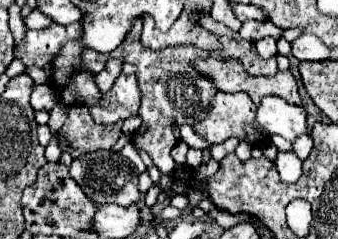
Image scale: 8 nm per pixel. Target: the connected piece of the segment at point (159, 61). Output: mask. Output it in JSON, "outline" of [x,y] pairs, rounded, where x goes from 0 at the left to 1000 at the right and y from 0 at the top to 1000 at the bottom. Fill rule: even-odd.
{"outline":[[[399,75],[399,100],[376,134],[376,151],[352,201],[340,201],[328,226],[299,226],[269,201],[246,201],[240,268],[246,268],[246,285],[257,285],[269,301],[299,301],[311,259],[328,234],[364,243],[370,259],[388,259],[405,285],[399,318],[411,335],[411,368],[423,393],[417,460],[411,460],[423,519],[393,561],[399,619],[429,628],[453,661],[459,695],[476,720],[506,728],[518,703],[518,678],[500,653],[500,636],[530,594],[530,544],[512,544],[512,536],[530,536],[541,519],[571,527],[589,502],[601,502],[601,485],[612,485],[612,469],[624,452],[624,402],[636,402],[648,385],[636,368],[636,351],[624,351],[624,335],[612,335],[607,318],[589,318],[589,301],[577,301],[577,285],[571,285],[571,251],[612,243],[612,218],[589,209],[577,192],[506,192],[506,201],[482,201],[482,209],[435,209],[417,184],[417,75]]]}

